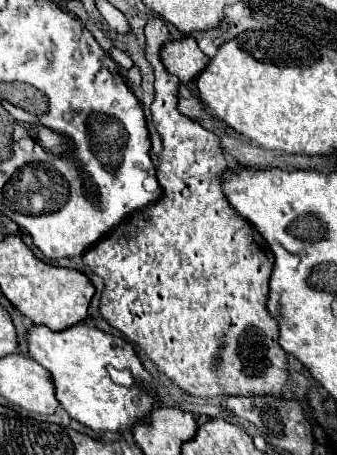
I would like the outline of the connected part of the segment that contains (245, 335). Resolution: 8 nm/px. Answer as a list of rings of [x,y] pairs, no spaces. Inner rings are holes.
[[[148,19],[146,57],[156,73],[156,99],[150,109],[164,143],[158,167],[162,197],[120,223],[106,239],[84,253],[84,263],[106,283],[100,299],[100,313],[186,393],[200,397],[214,397],[220,393],[246,397],[270,393],[276,397],[290,397],[292,391],[286,387],[286,351],[278,343],[278,321],[270,315],[266,305],[274,255],[264,237],[234,211],[222,191],[220,177],[234,167],[234,163],[228,163],[220,137],[178,111],[180,81],[164,69],[158,55],[164,41],[170,41],[168,37],[170,33],[162,19]]]

